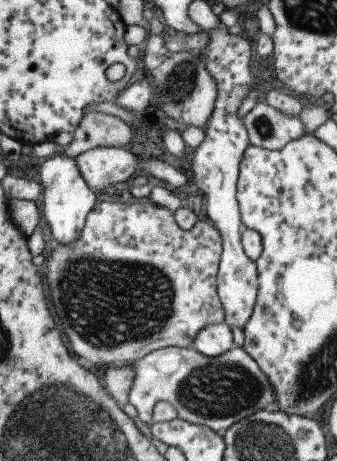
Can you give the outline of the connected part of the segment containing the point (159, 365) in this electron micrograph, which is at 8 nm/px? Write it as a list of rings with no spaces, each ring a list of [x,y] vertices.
[[[194,346],[164,347],[132,362],[134,380],[128,402],[136,408],[142,422],[152,425],[153,408],[158,402],[168,402],[178,412],[178,418],[190,424],[208,426],[214,432],[224,432],[259,410],[273,407],[276,394],[268,376],[243,349],[233,346],[228,352],[210,358],[200,354]]]

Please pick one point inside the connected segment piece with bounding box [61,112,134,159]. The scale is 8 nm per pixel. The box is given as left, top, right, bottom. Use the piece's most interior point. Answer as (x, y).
(96, 130)

